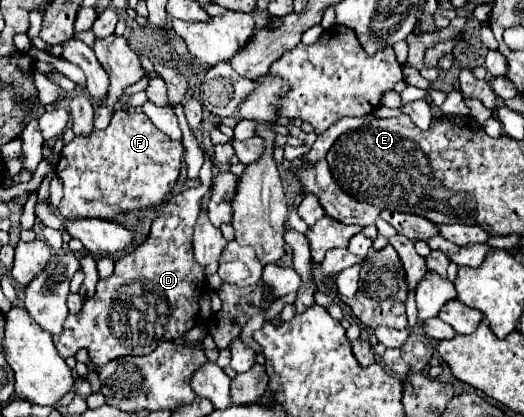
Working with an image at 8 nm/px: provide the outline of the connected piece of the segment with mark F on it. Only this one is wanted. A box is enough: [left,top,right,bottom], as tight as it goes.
[56,110,184,220]

